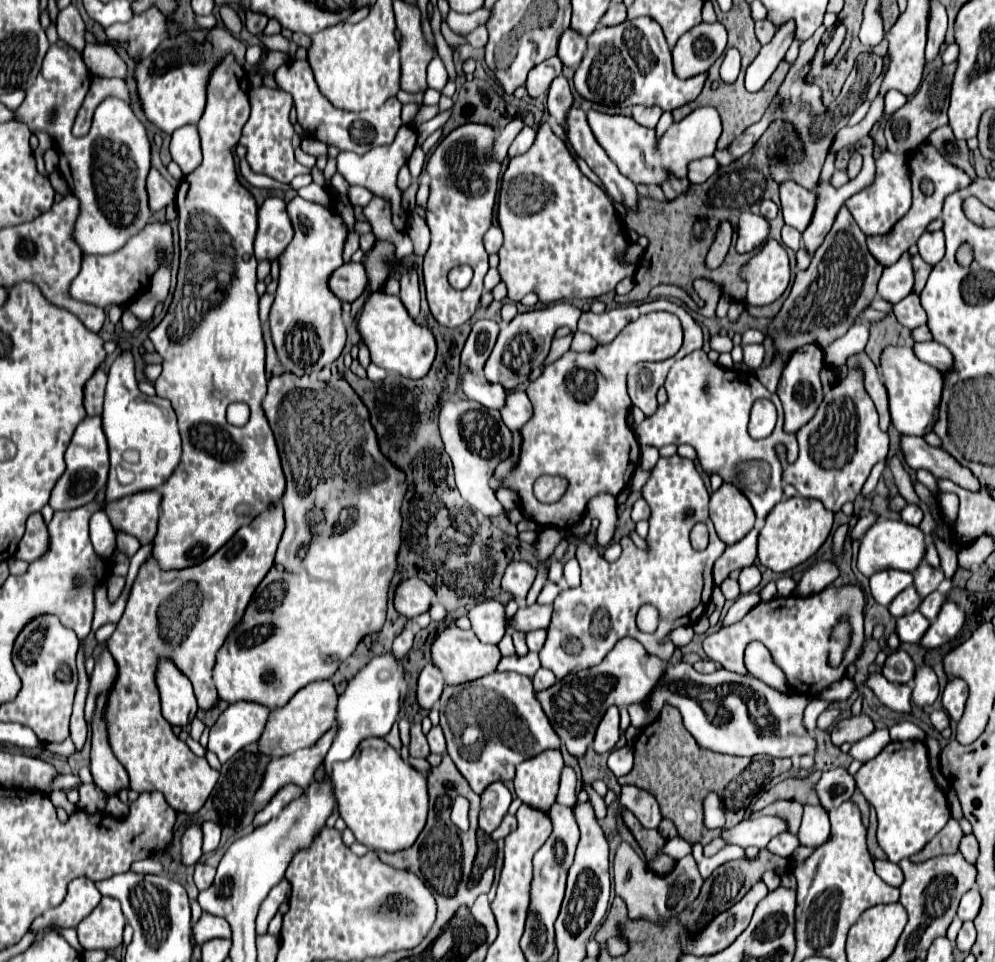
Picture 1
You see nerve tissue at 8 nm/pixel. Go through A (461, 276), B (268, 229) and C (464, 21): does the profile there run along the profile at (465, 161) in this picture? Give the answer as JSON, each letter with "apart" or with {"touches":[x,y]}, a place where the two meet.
{"A":{"touches":[456,267]},"B":"apart","C":"apart"}

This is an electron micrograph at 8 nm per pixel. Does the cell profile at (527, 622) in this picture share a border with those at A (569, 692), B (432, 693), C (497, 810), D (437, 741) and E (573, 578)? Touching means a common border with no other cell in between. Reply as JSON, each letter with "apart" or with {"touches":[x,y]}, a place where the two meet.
{"A":"apart","B":"apart","C":"apart","D":"apart","E":"apart"}

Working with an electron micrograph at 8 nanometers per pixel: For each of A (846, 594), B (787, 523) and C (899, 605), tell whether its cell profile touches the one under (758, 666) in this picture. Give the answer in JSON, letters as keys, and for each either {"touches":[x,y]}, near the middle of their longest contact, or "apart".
{"A":{"touches":[771,657]},"B":"apart","C":"apart"}

